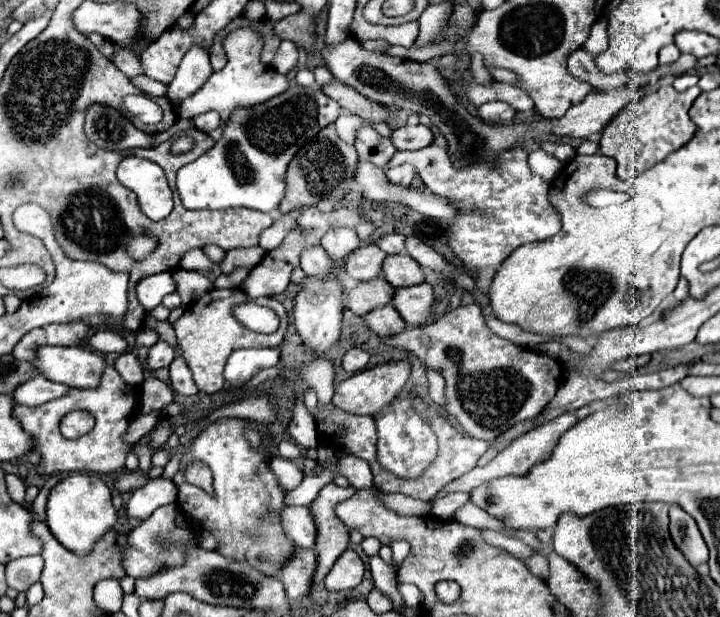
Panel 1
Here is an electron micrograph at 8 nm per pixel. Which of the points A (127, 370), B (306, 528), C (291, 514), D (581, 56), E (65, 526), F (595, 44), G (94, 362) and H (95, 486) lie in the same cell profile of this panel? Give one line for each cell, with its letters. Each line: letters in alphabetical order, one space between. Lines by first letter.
A
B C
D
E H
F
G

